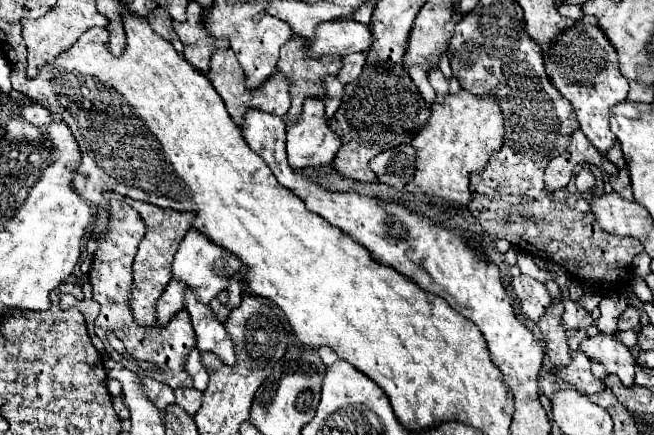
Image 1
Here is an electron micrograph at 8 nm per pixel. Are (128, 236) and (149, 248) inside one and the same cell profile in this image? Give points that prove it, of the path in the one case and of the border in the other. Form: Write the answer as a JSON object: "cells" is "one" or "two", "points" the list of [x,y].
{"cells":"two","points":[[125,201],[140,213],[140,216],[142,216],[143,221],[146,223],[146,236],[139,243],[139,248],[133,261],[133,284]]}

